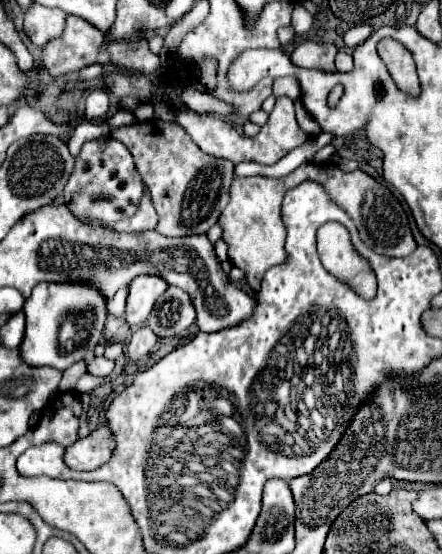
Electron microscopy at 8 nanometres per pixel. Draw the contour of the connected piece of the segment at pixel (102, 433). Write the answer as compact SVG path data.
M99 427L85 439L75 441L65 449L65 465L75 471L93 471L109 461L113 451L113 437L107 427Z

